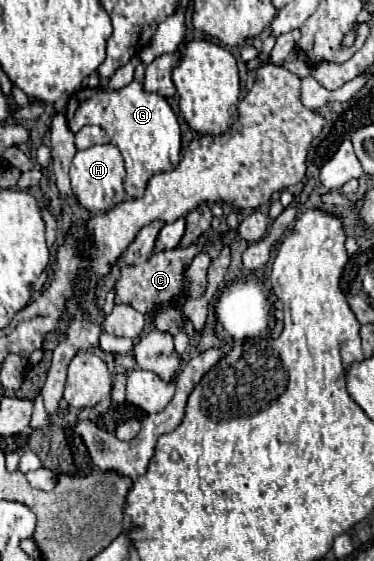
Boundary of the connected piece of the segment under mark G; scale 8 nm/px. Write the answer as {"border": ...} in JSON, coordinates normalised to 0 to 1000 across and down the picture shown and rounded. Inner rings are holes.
{"border":[[[353,144],[321,162],[214,159],[182,180],[176,216],[187,234],[214,234],[225,223],[267,223],[294,251],[321,266],[337,291],[332,337],[342,351],[385,348],[390,326],[428,305],[455,305],[481,291],[481,223],[449,180],[417,166],[390,166],[380,148]]]}

